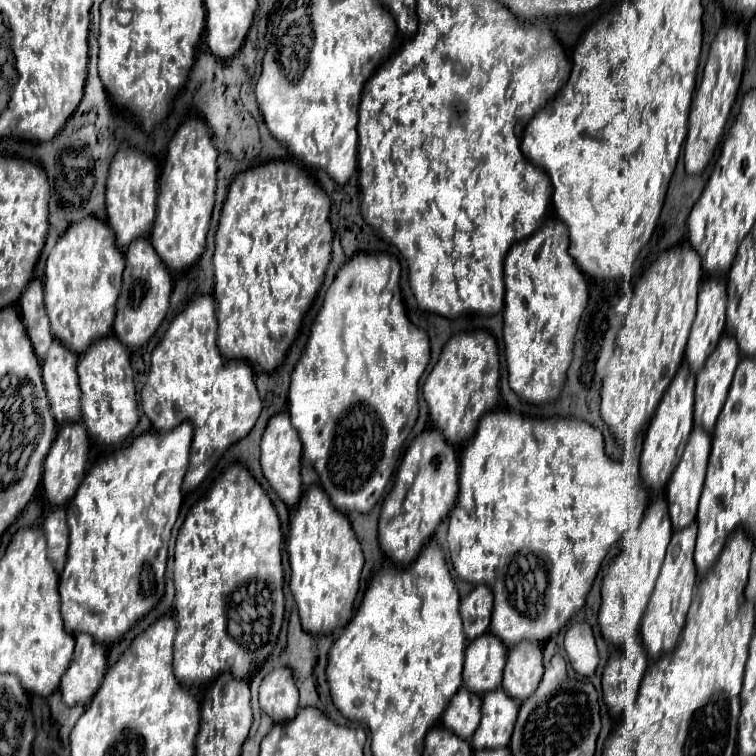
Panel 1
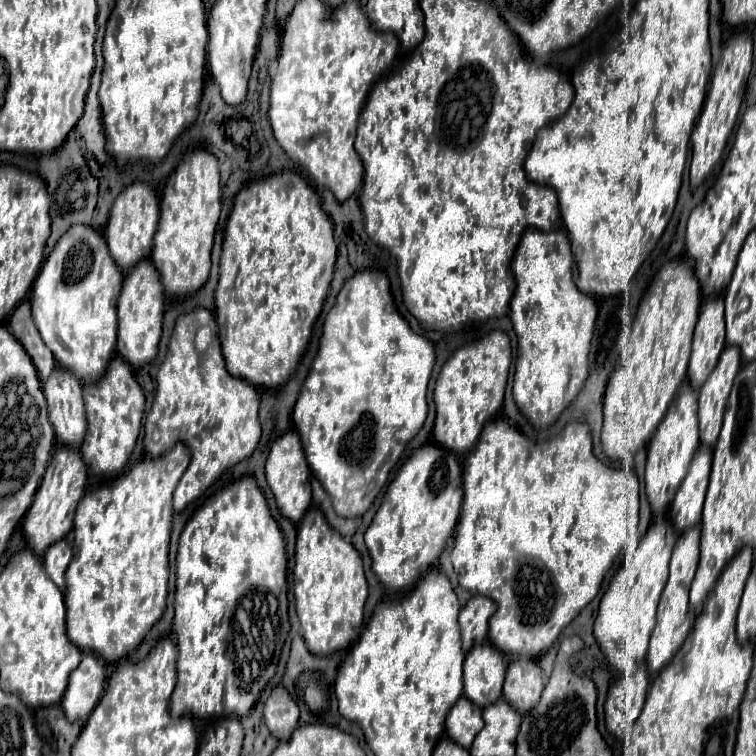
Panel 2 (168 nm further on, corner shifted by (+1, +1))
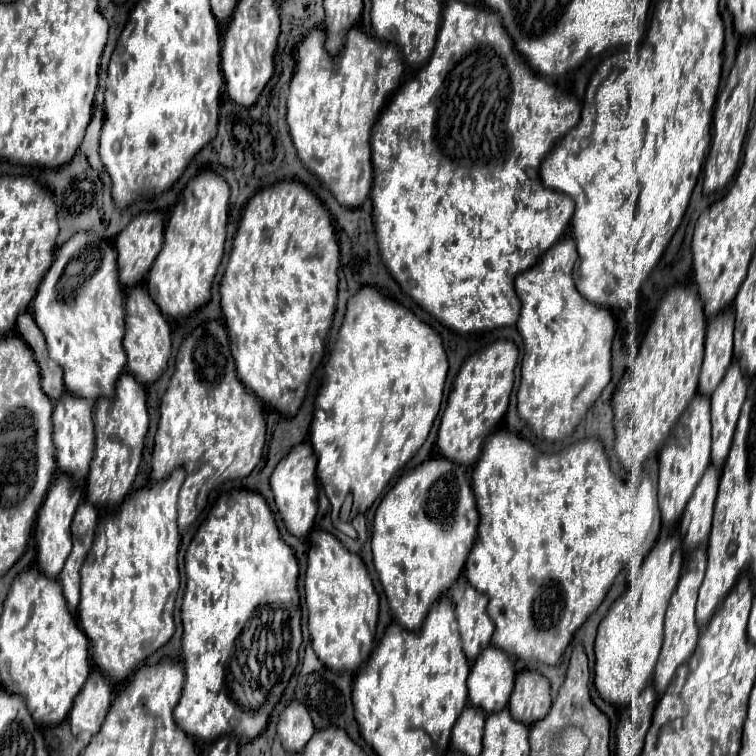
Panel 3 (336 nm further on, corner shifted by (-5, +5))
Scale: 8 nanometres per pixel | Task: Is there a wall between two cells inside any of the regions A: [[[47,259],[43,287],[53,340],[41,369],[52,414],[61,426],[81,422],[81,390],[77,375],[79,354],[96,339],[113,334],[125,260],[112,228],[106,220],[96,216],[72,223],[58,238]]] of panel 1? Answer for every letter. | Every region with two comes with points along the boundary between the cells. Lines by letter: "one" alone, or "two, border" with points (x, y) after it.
A: two, border (53, 338), (57, 338), (67, 348), (78, 354)

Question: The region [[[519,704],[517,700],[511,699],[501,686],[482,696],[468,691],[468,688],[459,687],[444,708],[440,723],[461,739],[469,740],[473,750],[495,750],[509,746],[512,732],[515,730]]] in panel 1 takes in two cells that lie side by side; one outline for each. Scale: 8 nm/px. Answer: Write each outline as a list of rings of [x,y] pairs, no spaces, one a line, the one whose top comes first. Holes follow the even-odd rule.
[[[501,686],[482,694],[481,721],[470,740],[473,750],[495,750],[509,746],[519,704]]]
[[[459,687],[441,716],[441,724],[461,739],[471,740],[481,721],[481,695]]]

